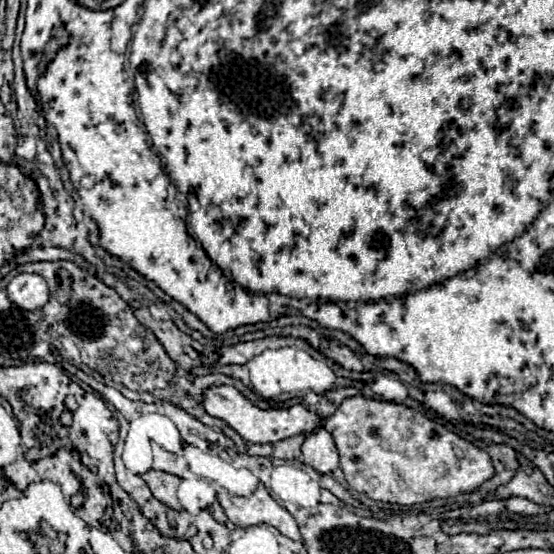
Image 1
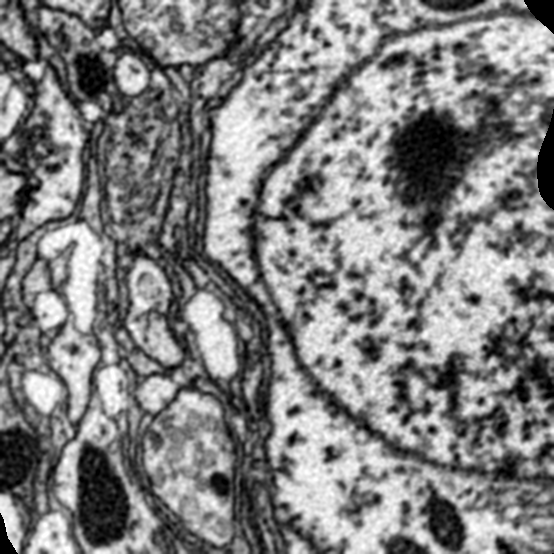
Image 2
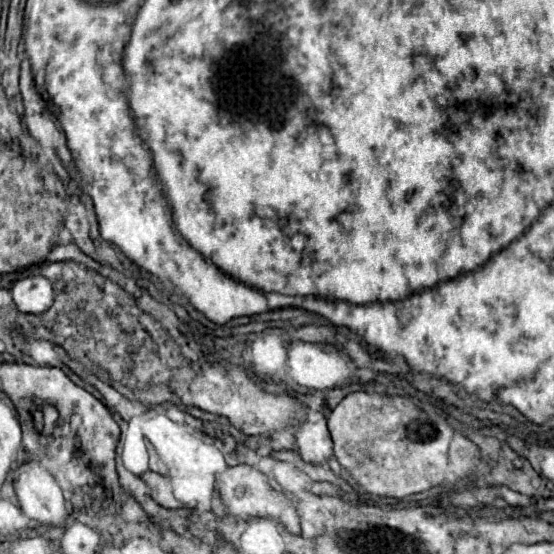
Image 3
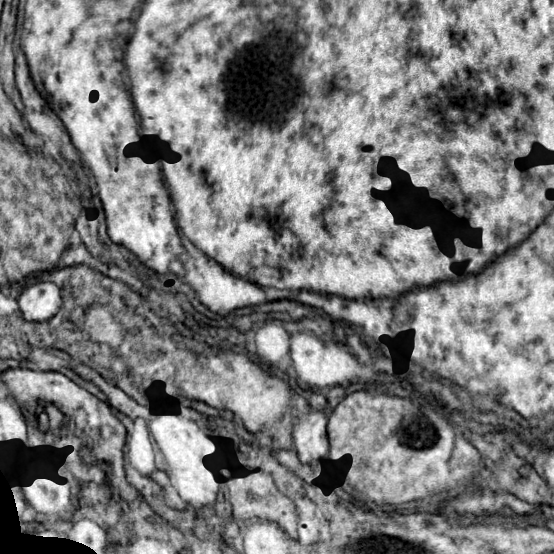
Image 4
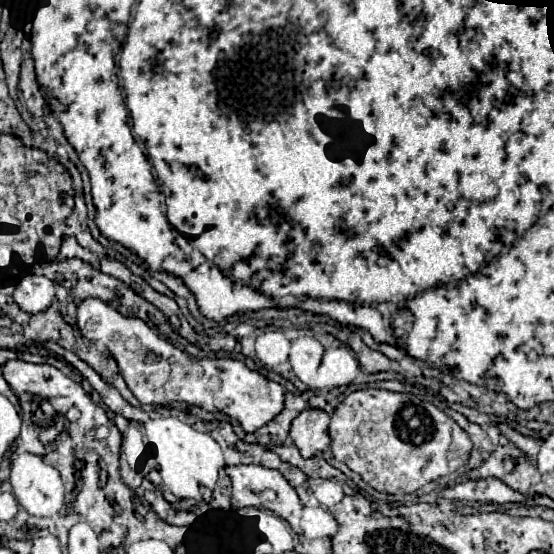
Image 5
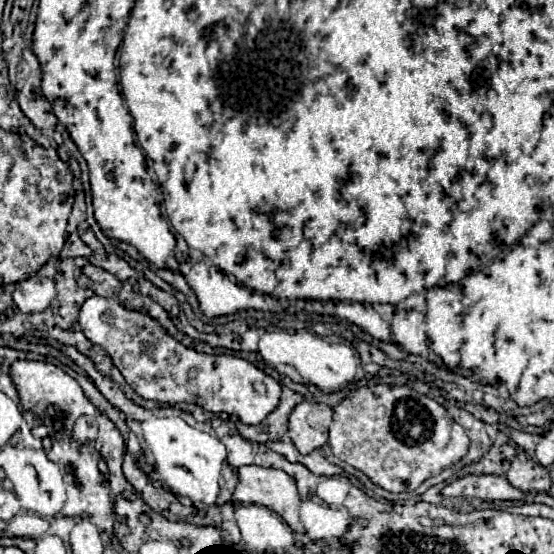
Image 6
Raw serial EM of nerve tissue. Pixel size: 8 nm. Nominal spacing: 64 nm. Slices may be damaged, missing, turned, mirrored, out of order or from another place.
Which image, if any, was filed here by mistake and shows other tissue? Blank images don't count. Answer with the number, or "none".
none

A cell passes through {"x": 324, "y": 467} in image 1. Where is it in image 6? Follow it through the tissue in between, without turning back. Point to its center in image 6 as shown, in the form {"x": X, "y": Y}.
{"x": 308, "y": 425}

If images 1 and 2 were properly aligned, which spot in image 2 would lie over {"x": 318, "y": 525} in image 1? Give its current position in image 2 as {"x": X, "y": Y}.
{"x": 92, "y": 429}

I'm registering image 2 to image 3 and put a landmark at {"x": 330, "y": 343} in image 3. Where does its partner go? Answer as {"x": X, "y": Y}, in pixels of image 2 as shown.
{"x": 250, "y": 356}

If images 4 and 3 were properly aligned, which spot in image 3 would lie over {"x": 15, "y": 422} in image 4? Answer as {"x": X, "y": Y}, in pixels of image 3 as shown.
{"x": 10, "y": 421}

